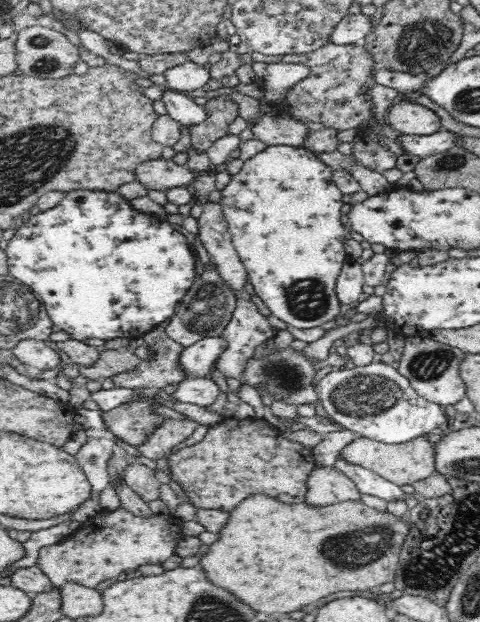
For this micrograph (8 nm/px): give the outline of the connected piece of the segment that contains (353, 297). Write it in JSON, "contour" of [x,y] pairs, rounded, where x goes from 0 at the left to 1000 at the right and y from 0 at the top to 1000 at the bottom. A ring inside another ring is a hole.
{"contour":[[[729,420],[713,431],[700,453],[698,468],[717,498],[738,494],[752,484],[750,477],[754,477],[758,457],[758,441],[750,426]]]}

